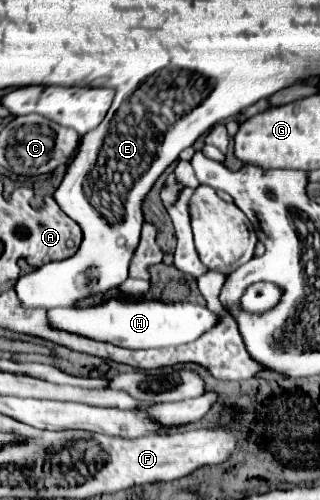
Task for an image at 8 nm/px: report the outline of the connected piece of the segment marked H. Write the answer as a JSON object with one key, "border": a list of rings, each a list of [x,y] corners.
{"border":[[[108,299],[96,307],[74,307],[74,309],[52,309],[48,311],[50,327],[84,335],[88,339],[112,343],[126,349],[160,349],[176,347],[198,339],[212,323],[216,315],[202,305],[194,303],[166,303],[166,301],[148,301],[148,299]]]}

